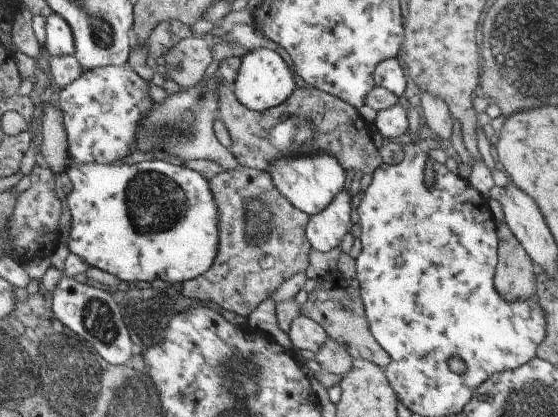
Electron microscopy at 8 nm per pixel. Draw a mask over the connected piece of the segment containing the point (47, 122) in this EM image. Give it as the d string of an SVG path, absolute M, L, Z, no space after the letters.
M44 105L42 112L42 143L39 147L40 162L52 170L54 176L68 172L73 164L64 125L64 112L56 105Z

